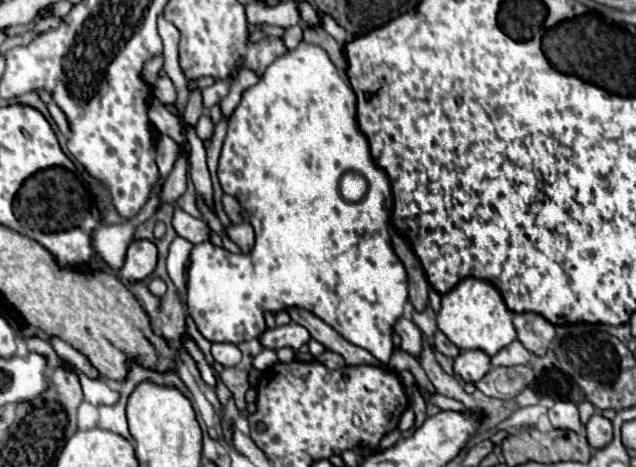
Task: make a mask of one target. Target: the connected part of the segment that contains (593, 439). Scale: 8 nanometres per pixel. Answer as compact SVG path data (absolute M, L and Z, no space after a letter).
M595 412L589 422L585 424L585 430L587 430L587 440L589 444L597 450L605 444L611 442L613 438L613 424L611 420L607 420L605 416L601 416L601 412Z

